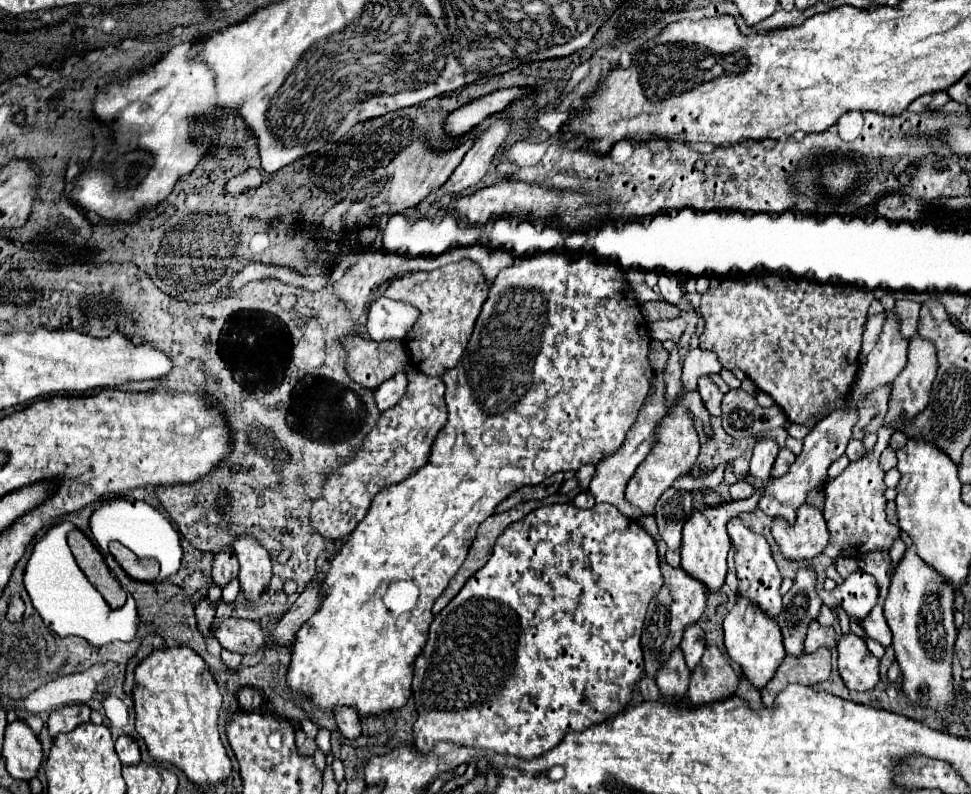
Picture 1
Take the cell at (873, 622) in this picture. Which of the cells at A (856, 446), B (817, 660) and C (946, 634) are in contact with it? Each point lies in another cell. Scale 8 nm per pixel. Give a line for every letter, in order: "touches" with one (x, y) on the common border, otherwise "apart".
A: apart
B: apart
C: touches (887, 624)

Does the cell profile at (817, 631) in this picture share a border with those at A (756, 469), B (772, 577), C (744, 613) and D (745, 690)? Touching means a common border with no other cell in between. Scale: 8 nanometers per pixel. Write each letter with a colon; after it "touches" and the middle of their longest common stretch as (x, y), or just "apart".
A: apart
B: apart
C: apart
D: apart

